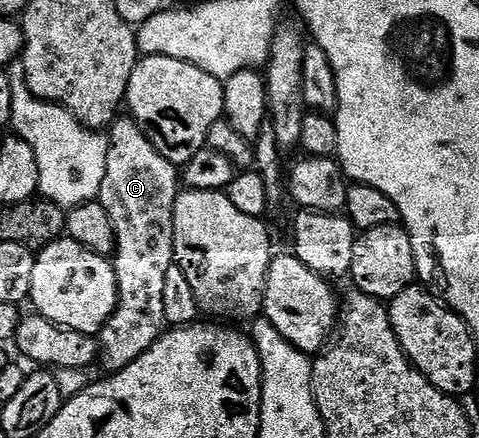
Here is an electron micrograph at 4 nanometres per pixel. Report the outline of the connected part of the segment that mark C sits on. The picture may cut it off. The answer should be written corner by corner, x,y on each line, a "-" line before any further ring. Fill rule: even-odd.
115,118
108,128
108,138
108,165
97,202
108,213
114,230
112,262
118,278
118,304
100,332
100,363
107,367
107,372
113,373
132,365
168,327
164,317
164,280
168,278
168,269
175,266
174,206
180,194
180,171
158,152
135,119

